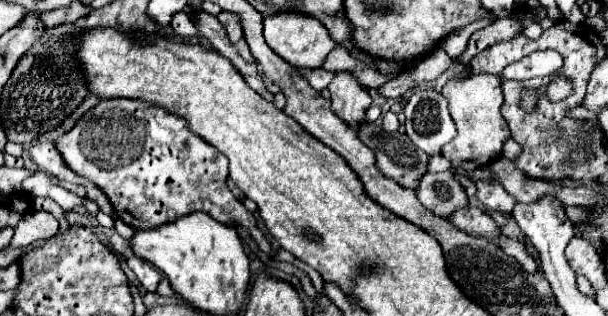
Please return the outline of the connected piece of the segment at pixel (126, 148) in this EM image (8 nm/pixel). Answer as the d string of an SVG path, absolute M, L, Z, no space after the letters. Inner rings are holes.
M126 98L102 100L100 104L90 108L82 118L78 118L72 130L68 130L56 140L56 150L72 172L90 180L108 196L120 220L132 228L138 228L138 230L152 228L152 226L172 222L180 216L204 210L222 224L248 228L250 236L258 242L258 247L262 252L265 254L274 252L270 242L256 228L254 216L228 190L226 156L222 156L222 152L218 152L212 144L204 144L200 136L190 132L186 120L180 118L178 114L166 112L164 108L158 108L154 104L146 104L140 100L126 100Z

